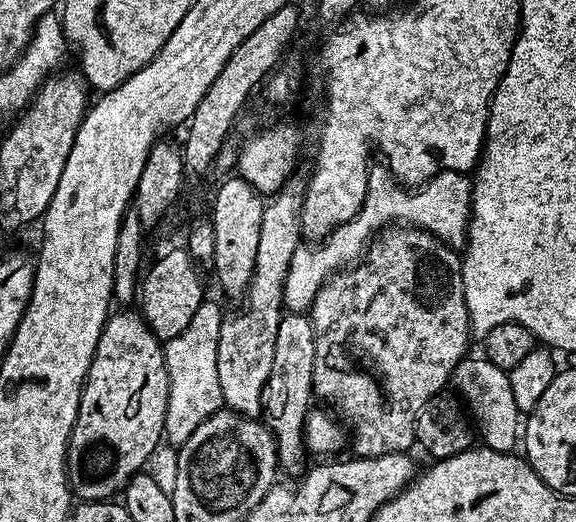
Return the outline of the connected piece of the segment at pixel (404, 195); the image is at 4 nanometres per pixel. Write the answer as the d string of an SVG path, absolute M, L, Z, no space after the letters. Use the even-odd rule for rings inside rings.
M373 166L369 169L363 206L357 211L355 218L351 218L346 224L339 225L320 242L314 243L312 246L298 246L295 254L291 254L291 262L287 266L287 278L283 282L283 305L290 313L308 313L315 302L315 294L319 294L319 290L325 285L326 280L334 272L342 271L356 264L365 255L369 241L382 228L390 226L421 228L424 232L429 232L454 250L460 249L464 245L465 237L469 234L469 211L473 201L473 186L468 175L460 172L440 172L437 176L431 177L427 183L420 185L416 190L406 190L402 185L398 184L388 167L380 167Z

